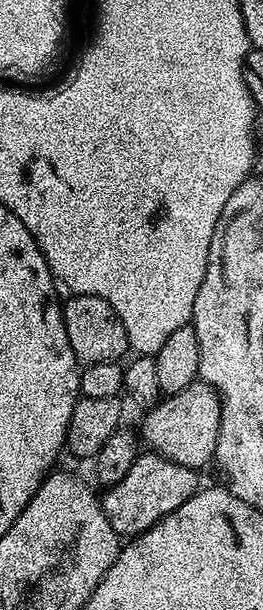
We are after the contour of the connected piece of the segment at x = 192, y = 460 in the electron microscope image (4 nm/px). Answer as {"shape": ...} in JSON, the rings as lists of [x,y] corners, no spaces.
{"shape":[[[195,382],[192,386],[180,390],[180,394],[159,399],[158,403],[145,413],[146,421],[142,424],[142,432],[140,428],[140,436],[145,447],[157,456],[168,458],[180,466],[202,470],[206,463],[214,460],[221,413],[222,403],[217,390],[210,384]]]}

